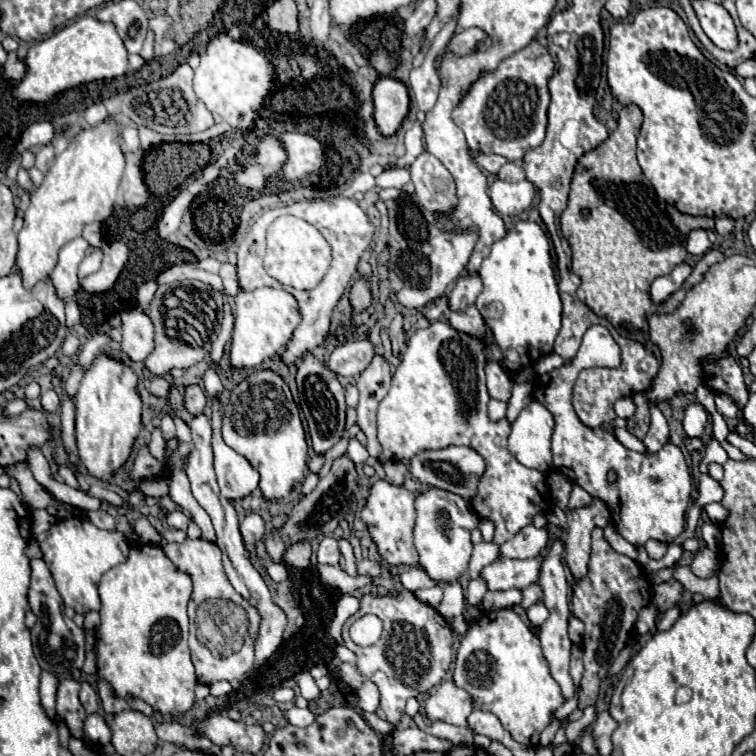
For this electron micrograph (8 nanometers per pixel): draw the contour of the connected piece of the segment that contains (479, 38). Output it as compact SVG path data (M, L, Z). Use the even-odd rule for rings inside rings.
M466 28L466 30L462 30L462 32L452 34L452 38L450 38L448 44L444 46L444 50L436 56L434 68L436 68L436 70L440 68L442 56L444 56L446 52L450 52L450 54L454 54L454 56L474 54L474 52L480 48L480 44L486 42L486 38L488 38L488 34L486 34L484 30L480 30L480 28Z

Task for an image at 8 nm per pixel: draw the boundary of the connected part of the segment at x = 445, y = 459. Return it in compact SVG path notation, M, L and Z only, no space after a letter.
M448 446L442 450L424 450L424 452L416 454L414 458L410 458L410 472L420 482L424 482L428 486L444 488L448 492L454 492L468 502L478 494L478 484L480 484L484 470L486 470L484 458L468 446Z

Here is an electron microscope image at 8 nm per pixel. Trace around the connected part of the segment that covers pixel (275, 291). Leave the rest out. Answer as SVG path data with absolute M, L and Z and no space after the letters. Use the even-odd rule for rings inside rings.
M260 288L252 292L240 292L236 298L236 320L234 320L234 334L232 334L232 350L230 350L230 362L234 368L258 368L266 358L276 354L282 346L286 348L292 332L298 328L301 315L298 312L296 298L282 290L282 288Z

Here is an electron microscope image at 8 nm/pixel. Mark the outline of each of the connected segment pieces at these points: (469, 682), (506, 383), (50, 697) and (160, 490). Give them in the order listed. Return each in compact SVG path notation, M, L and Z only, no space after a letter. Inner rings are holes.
M508 608L486 612L462 636L454 682L472 696L474 708L498 716L512 738L530 748L538 746L538 738L532 736L538 736L552 722L554 712L566 702L560 686L550 676L538 636L522 616Z
M488 364L486 382L488 382L490 398L502 400L502 402L510 400L510 396L512 396L512 378L502 370L502 366Z
M42 672L42 676L40 676L40 704L46 708L50 718L54 718L54 714L56 714L56 686L58 686L58 678L52 672Z
M154 478L154 480L142 480L140 482L140 490L146 496L166 496L168 494L168 484L162 478Z

